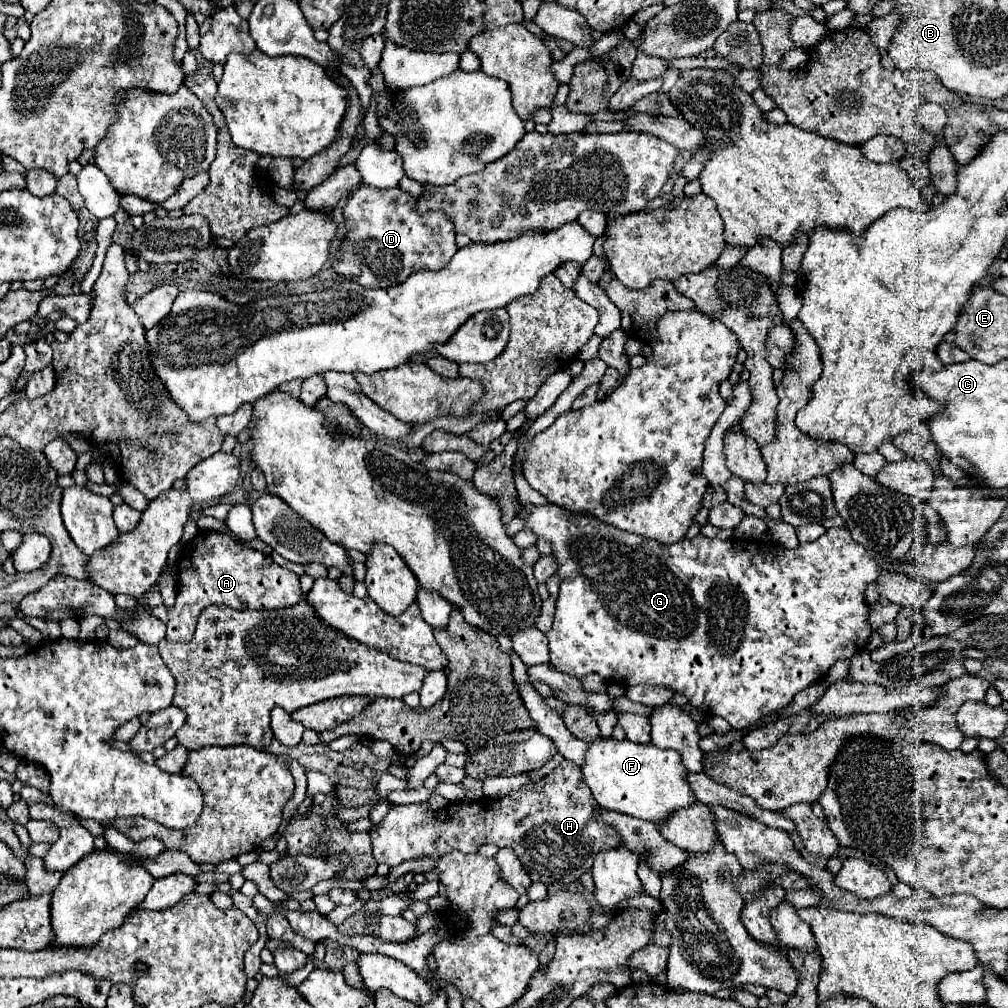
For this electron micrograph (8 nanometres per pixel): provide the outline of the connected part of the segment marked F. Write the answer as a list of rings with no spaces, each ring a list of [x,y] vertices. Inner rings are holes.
[[[595,738],[589,742],[579,770],[581,780],[591,788],[593,798],[605,810],[659,822],[671,812],[695,802],[695,796],[685,780],[687,768],[681,764],[679,754],[673,750],[661,750],[653,744],[635,744],[627,738]]]

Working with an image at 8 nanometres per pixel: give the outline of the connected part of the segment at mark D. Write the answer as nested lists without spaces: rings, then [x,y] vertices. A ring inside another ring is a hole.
[[[361,186],[345,206],[347,236],[343,238],[335,270],[363,288],[389,288],[419,270],[441,270],[457,252],[453,222],[439,210],[425,216],[415,212],[415,198],[401,188],[377,190]]]

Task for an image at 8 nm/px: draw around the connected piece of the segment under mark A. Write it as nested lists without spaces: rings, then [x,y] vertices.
[[[201,530],[191,542],[183,546],[181,556],[177,560],[177,574],[179,574],[177,598],[175,598],[175,604],[167,608],[167,614],[169,614],[167,640],[175,640],[175,642],[189,642],[193,638],[197,618],[201,610],[209,604],[225,604],[235,610],[279,610],[279,608],[289,608],[303,600],[303,590],[299,586],[297,574],[281,568],[263,552],[241,546],[235,540],[231,540],[227,534],[213,532],[213,530]]]

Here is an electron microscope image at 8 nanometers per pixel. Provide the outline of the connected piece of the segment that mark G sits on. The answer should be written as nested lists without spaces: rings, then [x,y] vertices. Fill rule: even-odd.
[[[519,496],[513,500],[517,502],[515,516],[525,522],[525,530],[531,530],[537,534],[537,538],[543,538],[551,542],[553,546],[553,558],[557,558],[557,576],[561,580],[559,584],[559,598],[557,598],[557,612],[553,618],[553,626],[547,632],[549,638],[549,650],[551,650],[551,664],[575,678],[583,678],[585,674],[601,674],[607,682],[617,682],[623,686],[637,686],[637,684],[651,684],[651,686],[663,686],[673,692],[683,694],[691,706],[703,710],[705,714],[717,714],[725,718],[733,730],[745,730],[751,722],[759,720],[765,714],[771,714],[779,708],[785,708],[797,692],[807,688],[813,682],[819,682],[827,670],[837,660],[853,658],[855,652],[863,650],[869,640],[869,606],[865,604],[865,588],[869,582],[873,582],[879,574],[879,566],[875,560],[865,552],[863,546],[853,542],[847,528],[827,528],[827,532],[813,542],[803,542],[795,550],[777,546],[775,542],[745,542],[745,540],[719,540],[719,538],[707,538],[707,536],[695,536],[685,538],[683,542],[673,544],[673,556],[671,548],[667,544],[645,540],[637,534],[621,532],[613,526],[607,526],[591,516],[575,516],[573,512],[557,506],[557,504],[529,504],[521,502]]]

